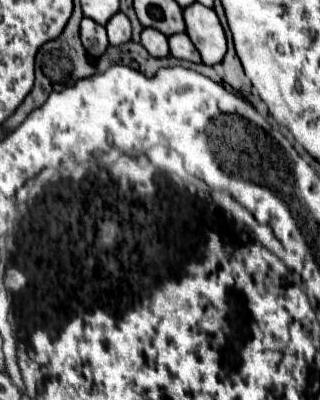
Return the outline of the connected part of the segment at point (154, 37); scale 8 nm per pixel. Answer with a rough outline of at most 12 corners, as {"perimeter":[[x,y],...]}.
{"perimeter":[[154,28],[142,32],[142,46],[154,58],[170,54],[168,38]]}

